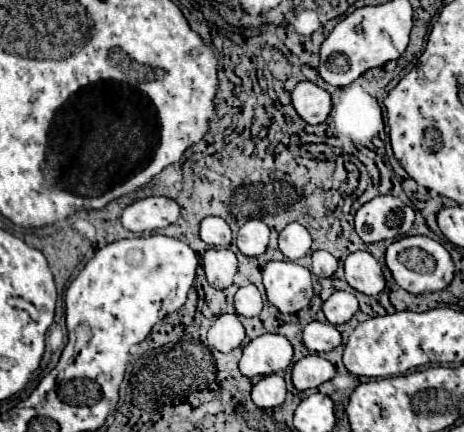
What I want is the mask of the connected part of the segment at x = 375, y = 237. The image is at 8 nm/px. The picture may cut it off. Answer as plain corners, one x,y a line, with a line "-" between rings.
380,195
364,203
354,217
354,229
364,243
394,241
408,233
414,211
392,195

